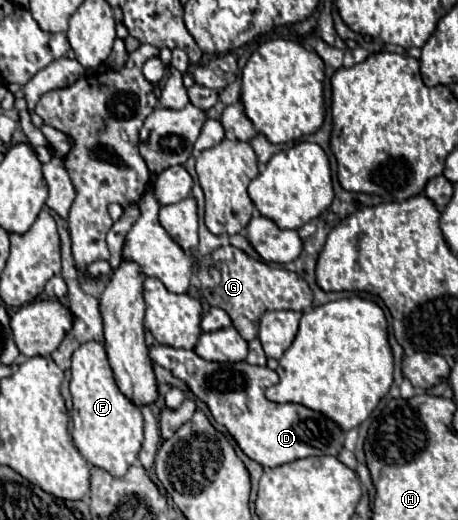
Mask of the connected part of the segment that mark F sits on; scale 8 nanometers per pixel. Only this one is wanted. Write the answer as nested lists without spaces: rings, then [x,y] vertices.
[[[97,341],[83,343],[71,357],[69,389],[73,397],[73,443],[79,453],[95,467],[105,469],[113,477],[123,477],[137,461],[143,441],[143,415],[115,385],[105,347]]]

